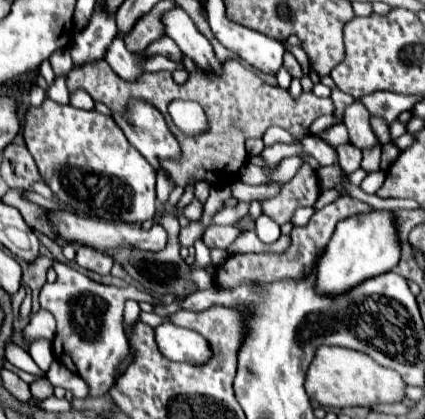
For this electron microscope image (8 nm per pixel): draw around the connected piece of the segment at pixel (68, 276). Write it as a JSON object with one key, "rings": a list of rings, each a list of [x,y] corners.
{"rings":[[[53,261],[53,269],[57,273],[57,281],[43,285],[39,293],[41,309],[49,311],[57,321],[57,335],[51,343],[53,355],[61,365],[65,365],[71,373],[79,375],[87,383],[89,397],[101,397],[115,385],[119,367],[129,357],[129,345],[125,343],[123,331],[125,301],[135,299],[137,302],[145,301],[153,305],[161,303],[133,285],[121,289],[91,281],[87,275],[79,273],[67,263]]]}

